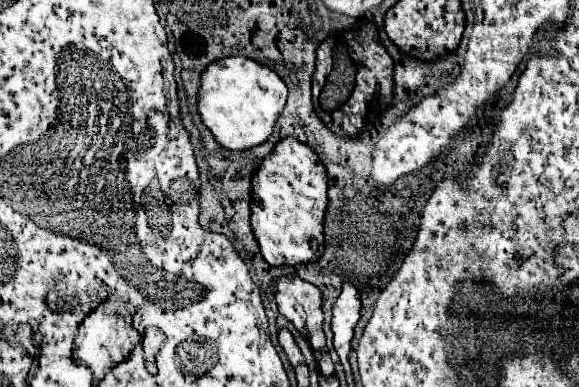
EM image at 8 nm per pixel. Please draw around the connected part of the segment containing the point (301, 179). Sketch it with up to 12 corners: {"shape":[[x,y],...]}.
{"shape":[[296,137],[252,173],[250,225],[270,265],[316,261],[328,177]]}

